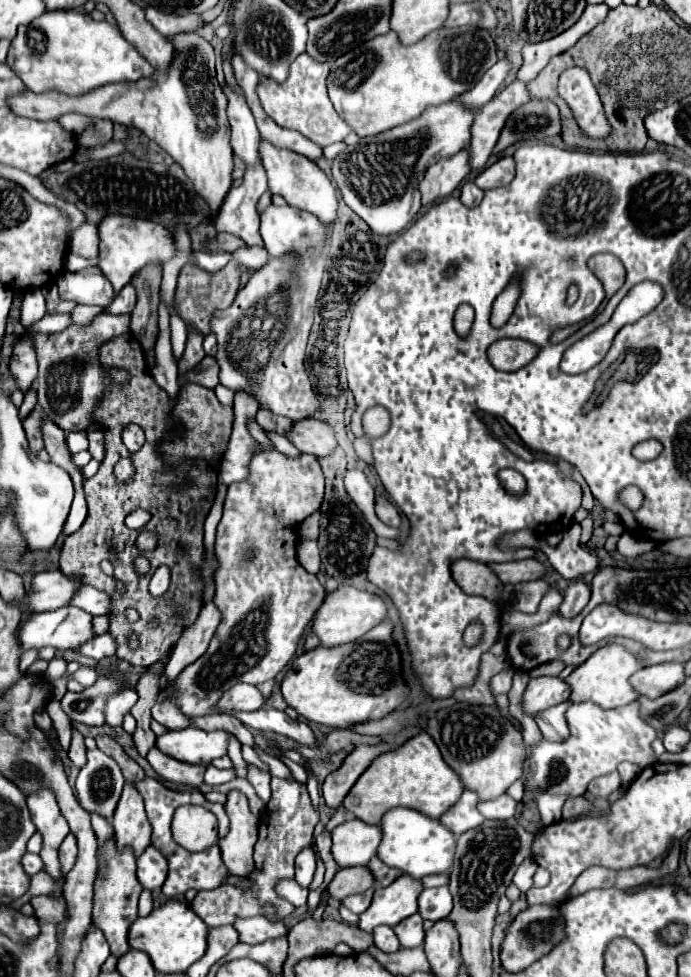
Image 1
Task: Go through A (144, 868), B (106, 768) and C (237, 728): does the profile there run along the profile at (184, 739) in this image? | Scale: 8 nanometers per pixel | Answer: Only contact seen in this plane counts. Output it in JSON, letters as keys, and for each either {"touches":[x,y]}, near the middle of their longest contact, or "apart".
{"A":"apart","B":"apart","C":{"touches":[210,731]}}

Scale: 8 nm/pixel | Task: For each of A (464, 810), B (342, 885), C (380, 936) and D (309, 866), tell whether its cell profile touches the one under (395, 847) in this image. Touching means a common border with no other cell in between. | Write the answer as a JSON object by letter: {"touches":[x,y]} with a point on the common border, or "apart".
{"A":{"touches":[447,828]},"B":"apart","C":"apart","D":"apart"}

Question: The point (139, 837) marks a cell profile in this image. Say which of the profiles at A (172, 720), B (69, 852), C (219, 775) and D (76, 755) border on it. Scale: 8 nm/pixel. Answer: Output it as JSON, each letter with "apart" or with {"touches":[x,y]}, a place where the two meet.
{"A":"apart","B":"apart","C":"apart","D":"apart"}

